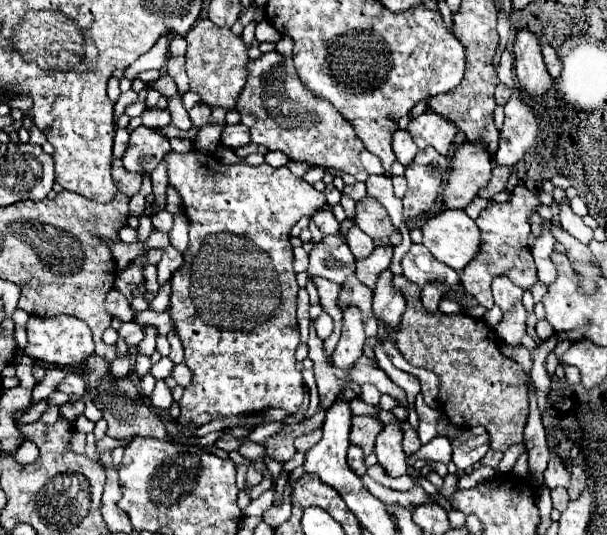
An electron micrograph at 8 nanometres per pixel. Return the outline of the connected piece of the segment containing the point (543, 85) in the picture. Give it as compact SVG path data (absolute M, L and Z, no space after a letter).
M518 31L514 43L514 69L516 79L526 95L532 99L544 97L552 85L550 73L546 73L546 65L540 53L540 43L534 33Z

